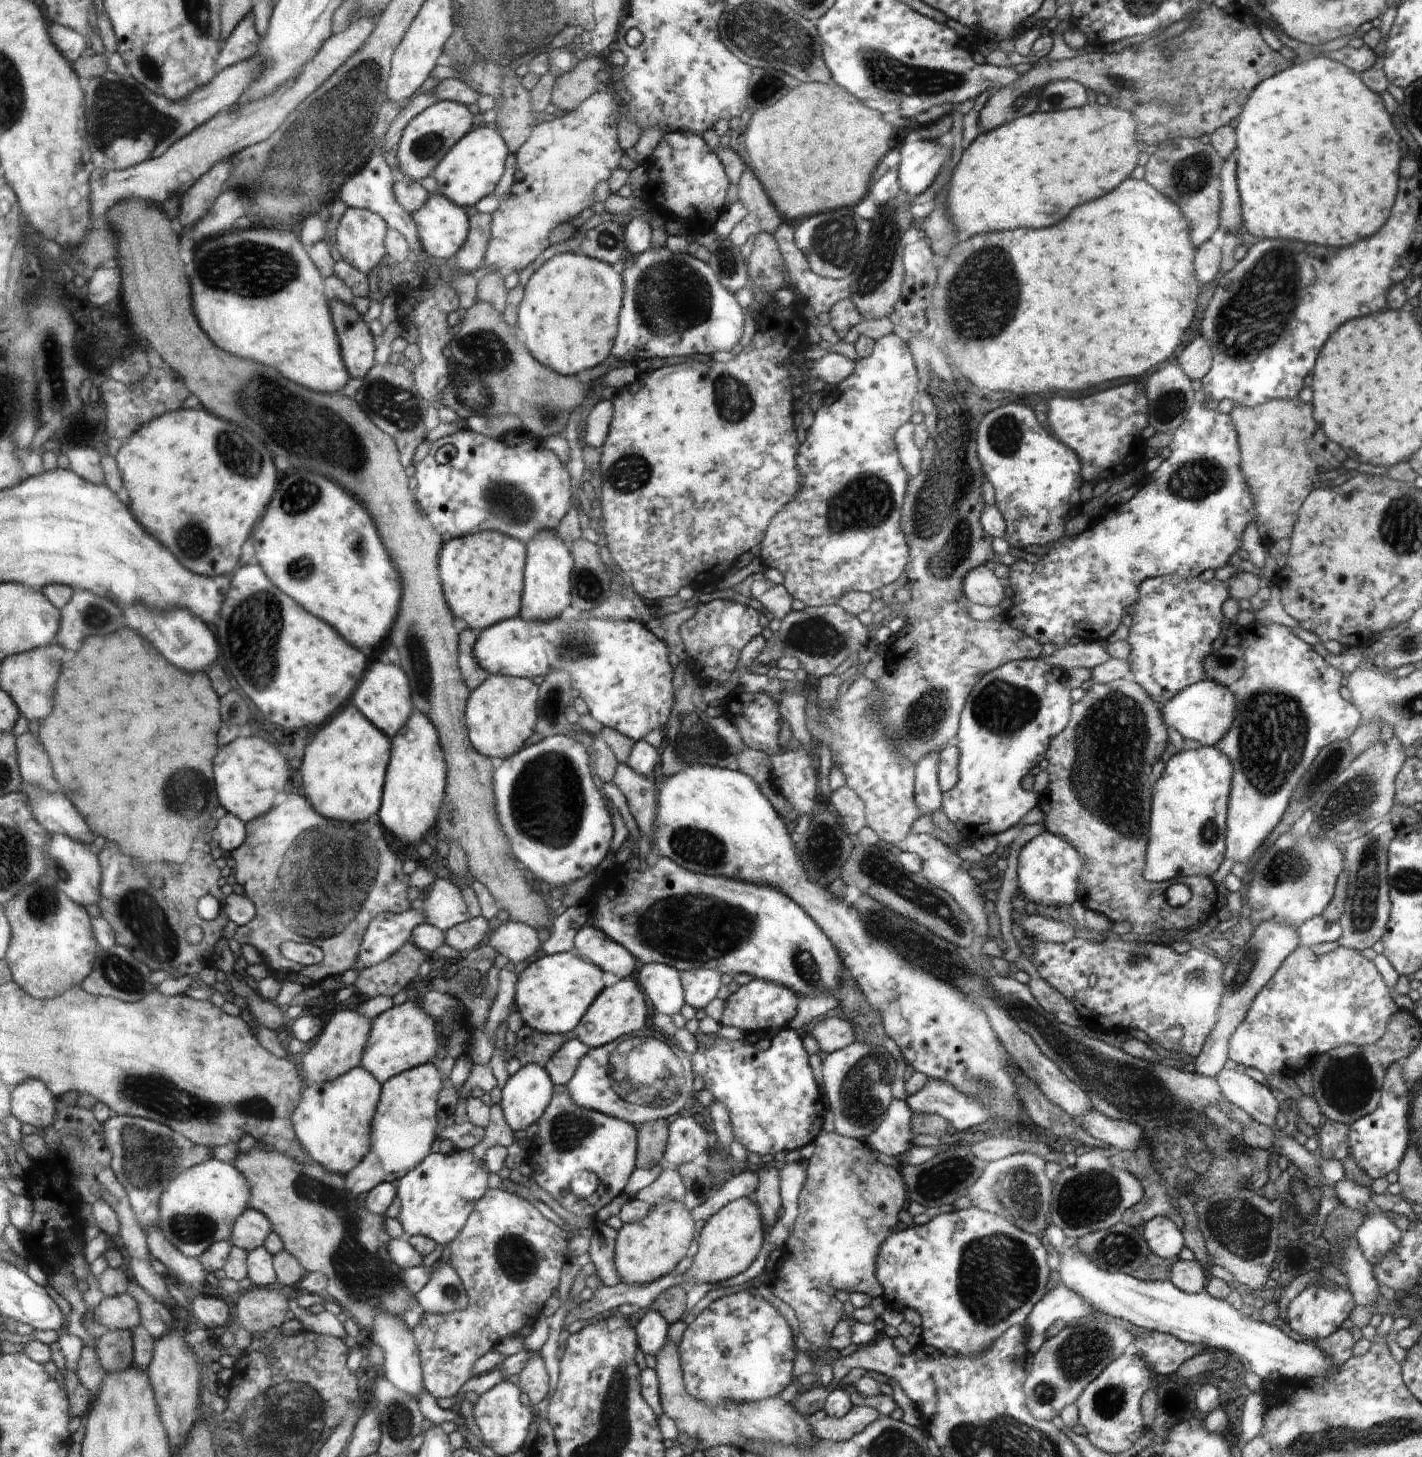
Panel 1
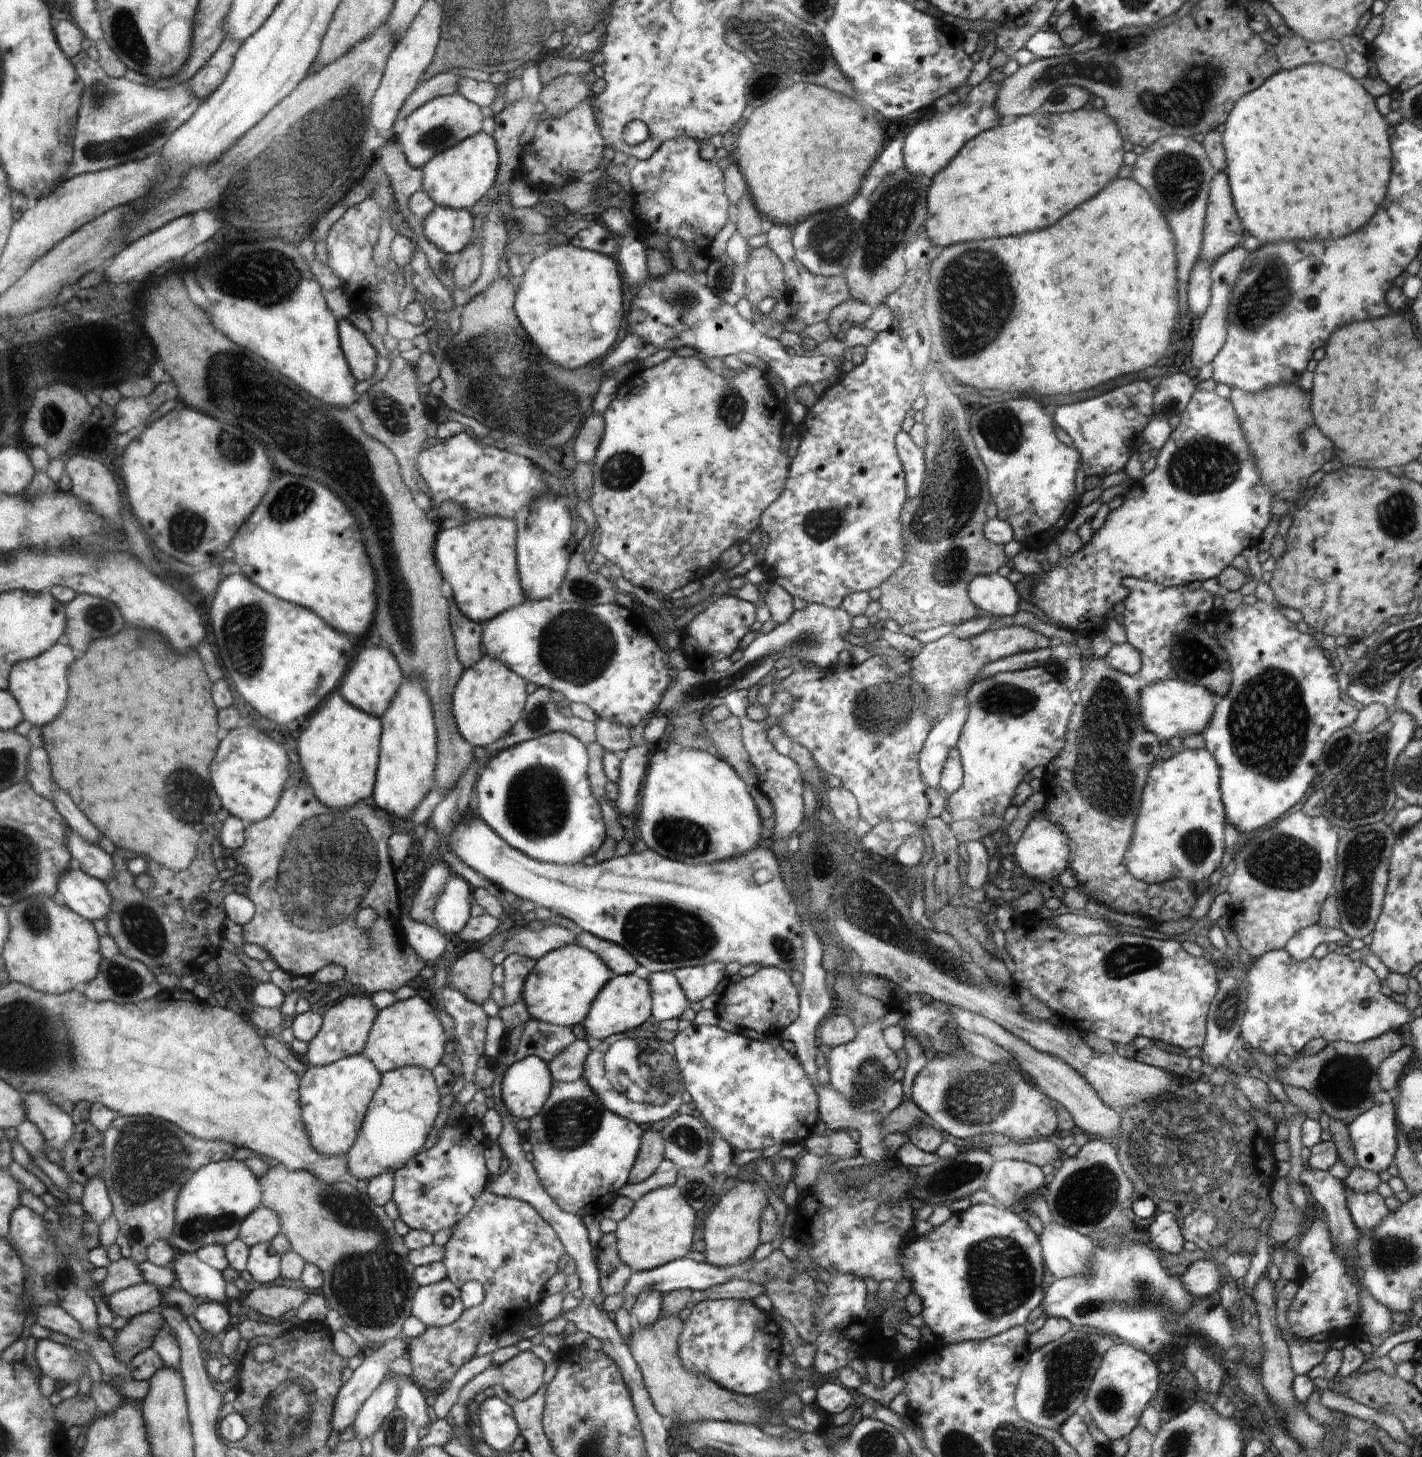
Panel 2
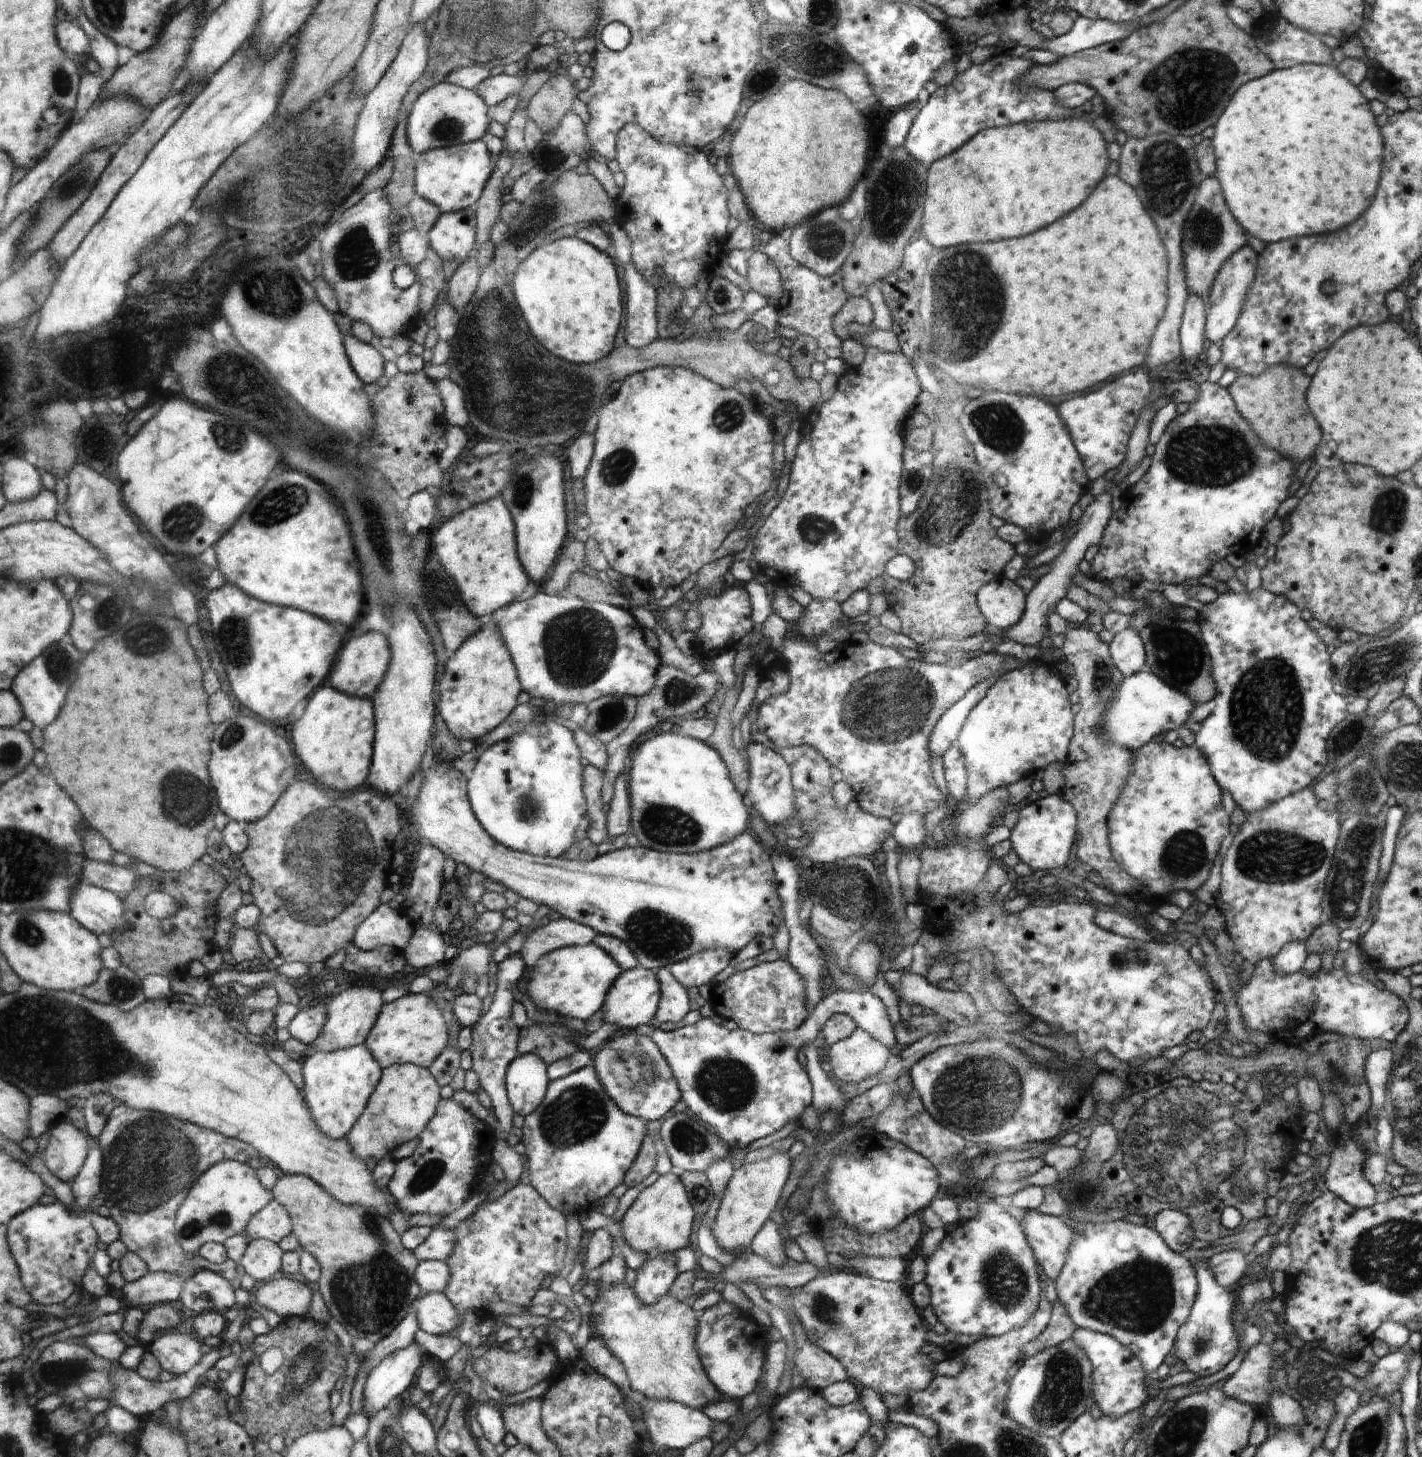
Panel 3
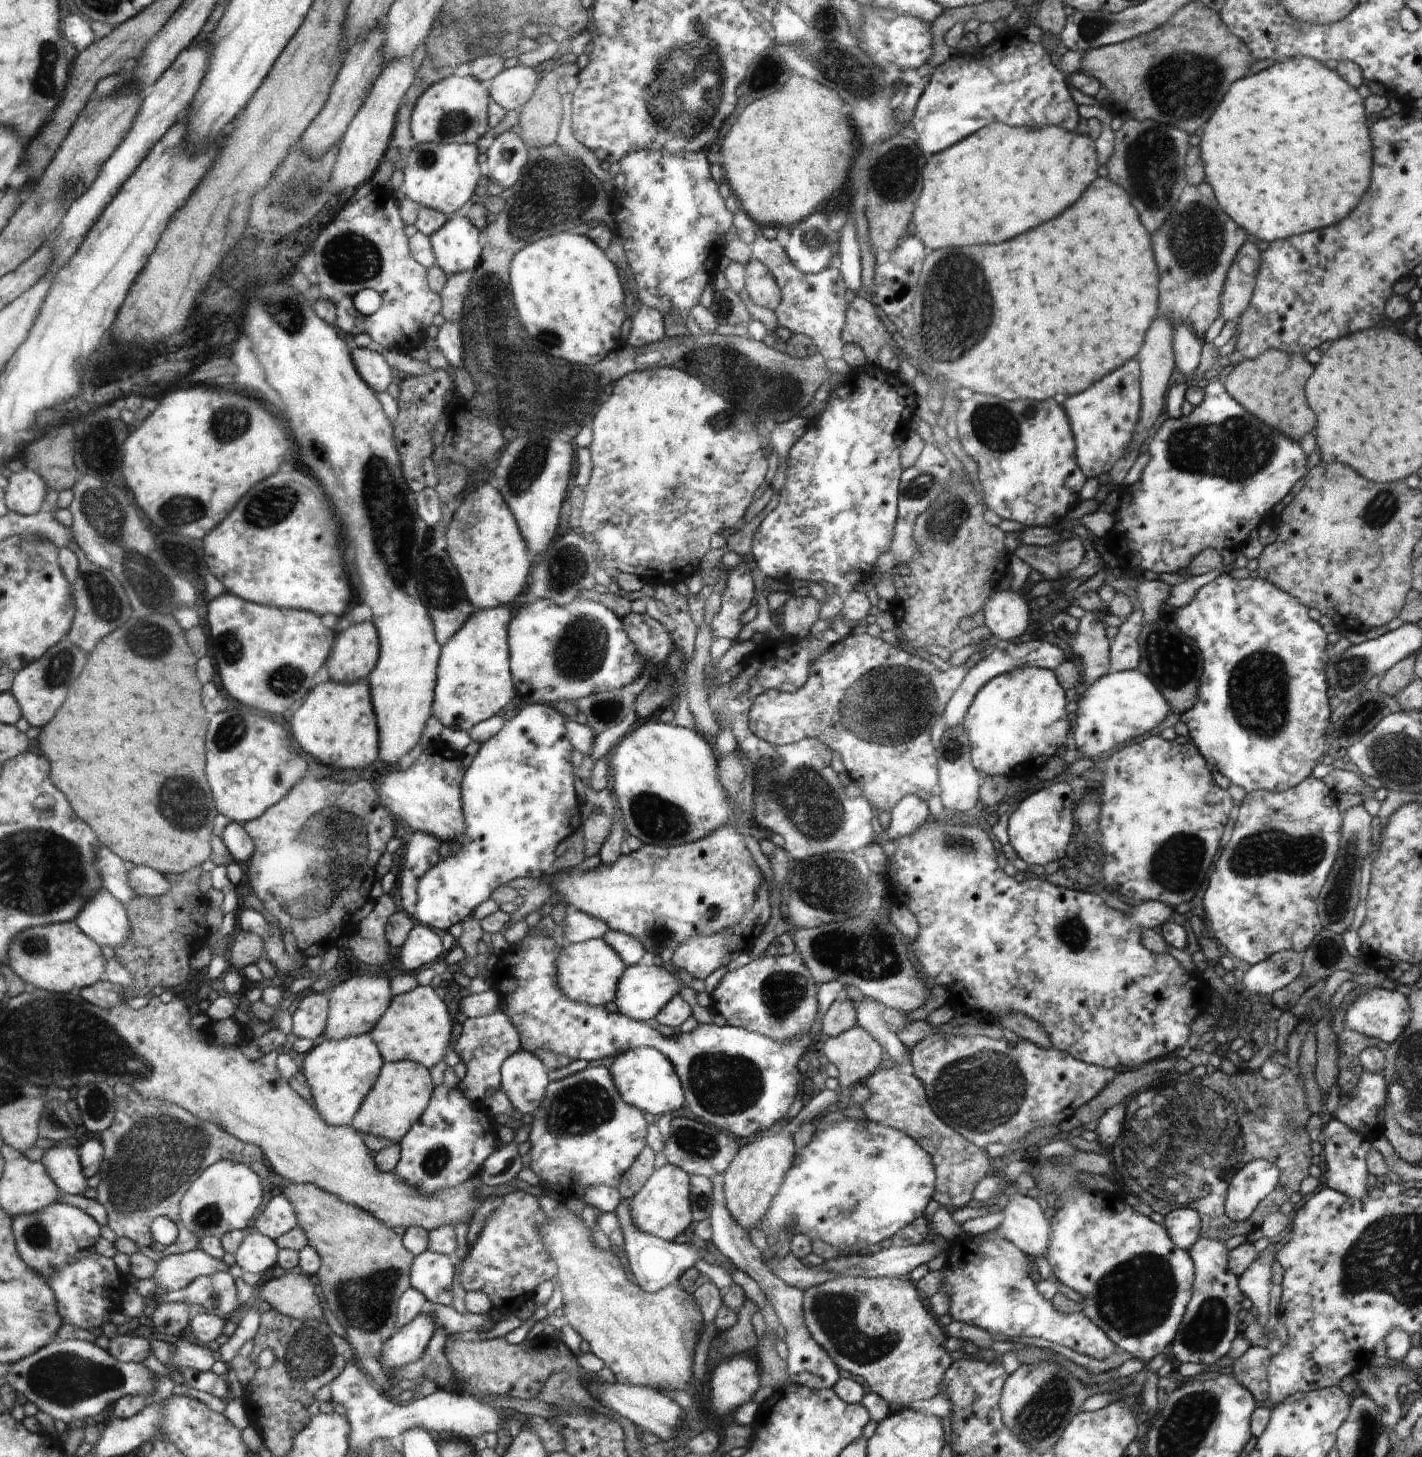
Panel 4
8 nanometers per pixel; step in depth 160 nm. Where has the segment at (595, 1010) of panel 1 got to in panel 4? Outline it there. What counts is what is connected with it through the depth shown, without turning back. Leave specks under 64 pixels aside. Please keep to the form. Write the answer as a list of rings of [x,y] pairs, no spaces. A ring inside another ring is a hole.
[[[629,965],[628,970],[621,976],[617,986],[617,998],[614,1000],[618,1006],[618,1012],[635,1021],[646,1022],[660,1014],[665,1004],[670,1002],[674,995],[680,994],[682,985],[685,984],[679,977],[666,971],[664,967],[656,965]]]

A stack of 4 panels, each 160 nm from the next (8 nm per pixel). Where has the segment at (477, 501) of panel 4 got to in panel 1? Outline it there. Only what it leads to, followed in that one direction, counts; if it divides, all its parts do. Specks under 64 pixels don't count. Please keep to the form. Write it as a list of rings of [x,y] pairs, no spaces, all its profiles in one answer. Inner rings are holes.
[[[482,531],[446,541],[441,552],[440,575],[454,618],[478,632],[520,616],[526,564],[525,544],[498,531]]]

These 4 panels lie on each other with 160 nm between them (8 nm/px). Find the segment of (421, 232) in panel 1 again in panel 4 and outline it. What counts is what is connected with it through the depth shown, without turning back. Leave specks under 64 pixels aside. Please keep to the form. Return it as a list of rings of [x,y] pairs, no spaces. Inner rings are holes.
[[[459,214],[458,216],[451,217],[440,230],[431,234],[431,245],[436,257],[436,265],[438,265],[447,276],[470,271],[476,266],[476,262],[479,262],[478,256],[480,256],[480,232],[474,228],[474,224],[470,222],[469,217],[466,214]]]

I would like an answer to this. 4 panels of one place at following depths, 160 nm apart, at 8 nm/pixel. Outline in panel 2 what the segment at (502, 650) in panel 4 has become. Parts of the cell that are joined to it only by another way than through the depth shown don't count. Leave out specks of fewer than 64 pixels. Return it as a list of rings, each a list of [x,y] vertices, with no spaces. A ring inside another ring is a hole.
[[[484,654],[480,662],[477,662],[473,667],[464,669],[453,695],[453,712],[461,735],[474,747],[482,746],[486,748],[498,743],[509,734],[522,716],[529,698],[529,694],[526,693],[527,683],[523,677],[518,676],[518,673],[510,670],[505,663],[492,658],[488,654]]]

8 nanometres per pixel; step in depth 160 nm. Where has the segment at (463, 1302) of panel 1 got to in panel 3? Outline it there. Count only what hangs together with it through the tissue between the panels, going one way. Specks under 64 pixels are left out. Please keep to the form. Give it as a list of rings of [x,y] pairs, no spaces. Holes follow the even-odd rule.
[[[444,1291],[418,1296],[411,1306],[419,1328],[433,1335],[448,1334],[463,1321]]]

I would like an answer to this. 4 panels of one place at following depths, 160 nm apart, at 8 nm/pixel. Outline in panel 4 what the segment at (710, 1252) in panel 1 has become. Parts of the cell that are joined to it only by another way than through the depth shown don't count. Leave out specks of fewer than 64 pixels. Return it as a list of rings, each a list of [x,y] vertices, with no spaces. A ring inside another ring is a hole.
[[[781,1126],[739,1148],[738,1154],[723,1174],[723,1191],[730,1216],[744,1230],[754,1229],[767,1214],[773,1199],[781,1192],[796,1153],[792,1139],[781,1133]]]

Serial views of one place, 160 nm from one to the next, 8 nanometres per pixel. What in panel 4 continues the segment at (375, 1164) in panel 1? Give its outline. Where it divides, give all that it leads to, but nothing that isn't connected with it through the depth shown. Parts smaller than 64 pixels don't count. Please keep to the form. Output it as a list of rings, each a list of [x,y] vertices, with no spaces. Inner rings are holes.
[[[414,1061],[385,1062],[380,1074],[355,1114],[351,1126],[362,1135],[384,1137],[398,1144],[427,1110],[435,1090],[428,1068]]]

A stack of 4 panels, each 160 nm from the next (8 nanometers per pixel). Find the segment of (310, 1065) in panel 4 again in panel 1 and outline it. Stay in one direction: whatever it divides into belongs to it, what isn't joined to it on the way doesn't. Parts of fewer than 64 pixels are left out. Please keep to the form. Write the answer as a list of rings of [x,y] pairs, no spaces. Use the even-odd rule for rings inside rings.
[[[364,1067],[348,1071],[332,1083],[308,1085],[293,1114],[294,1128],[309,1158],[331,1173],[346,1176],[369,1154],[371,1122],[381,1095],[379,1082]]]

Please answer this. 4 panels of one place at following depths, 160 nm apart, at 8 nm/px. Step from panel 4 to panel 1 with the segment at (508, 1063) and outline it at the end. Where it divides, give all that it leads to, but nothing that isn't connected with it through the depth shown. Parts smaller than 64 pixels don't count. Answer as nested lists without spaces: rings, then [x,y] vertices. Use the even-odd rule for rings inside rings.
[[[530,1063],[507,1080],[499,1103],[513,1132],[525,1130],[545,1114],[555,1091],[550,1077],[545,1068]]]

